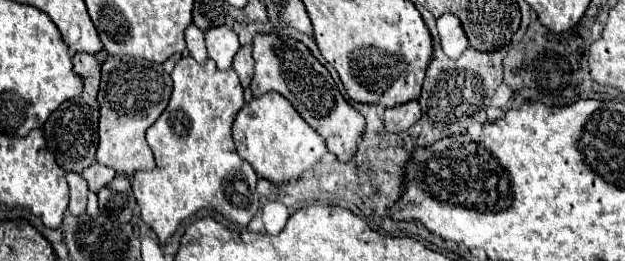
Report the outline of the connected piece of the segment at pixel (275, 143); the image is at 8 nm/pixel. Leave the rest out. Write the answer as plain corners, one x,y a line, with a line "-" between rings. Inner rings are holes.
275,91
247,103
235,117
233,139
241,159
251,163
255,173
275,185
299,179
305,171
313,169
327,153
325,141
301,119
291,103

